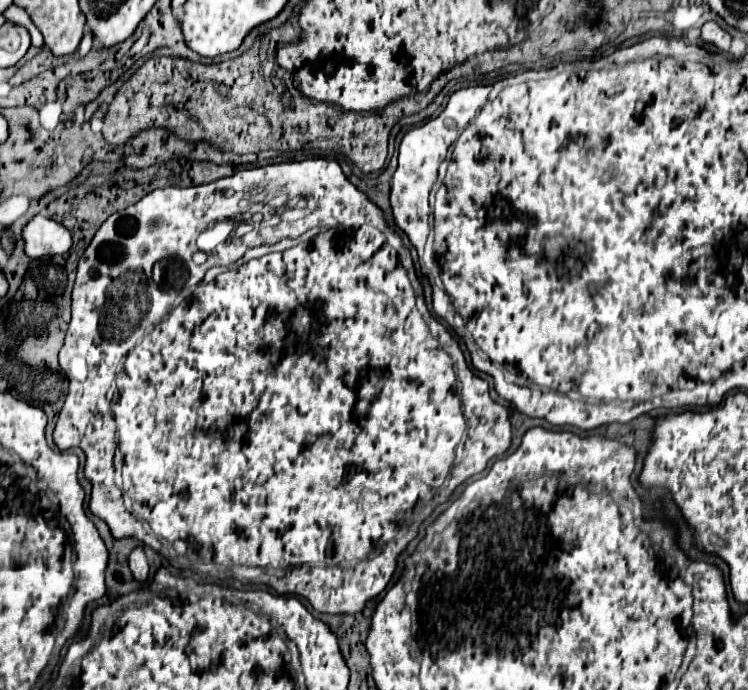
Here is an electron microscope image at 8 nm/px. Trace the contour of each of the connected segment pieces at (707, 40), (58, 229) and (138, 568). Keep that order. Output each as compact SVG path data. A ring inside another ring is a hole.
M706 22L704 26L702 26L702 40L704 40L704 44L712 44L712 46L716 46L718 50L722 50L722 52L728 52L728 46L730 46L730 42L732 42L732 38L730 38L730 34L726 32L726 30L722 30L718 24L714 24L714 22Z
M40 214L26 224L24 240L26 240L26 254L34 260L66 254L70 252L74 242L72 232L64 224L52 218L44 218Z
M136 548L132 554L130 554L130 570L134 574L134 578L138 582L148 582L148 562L146 562L146 556L144 556L144 550L142 548Z

